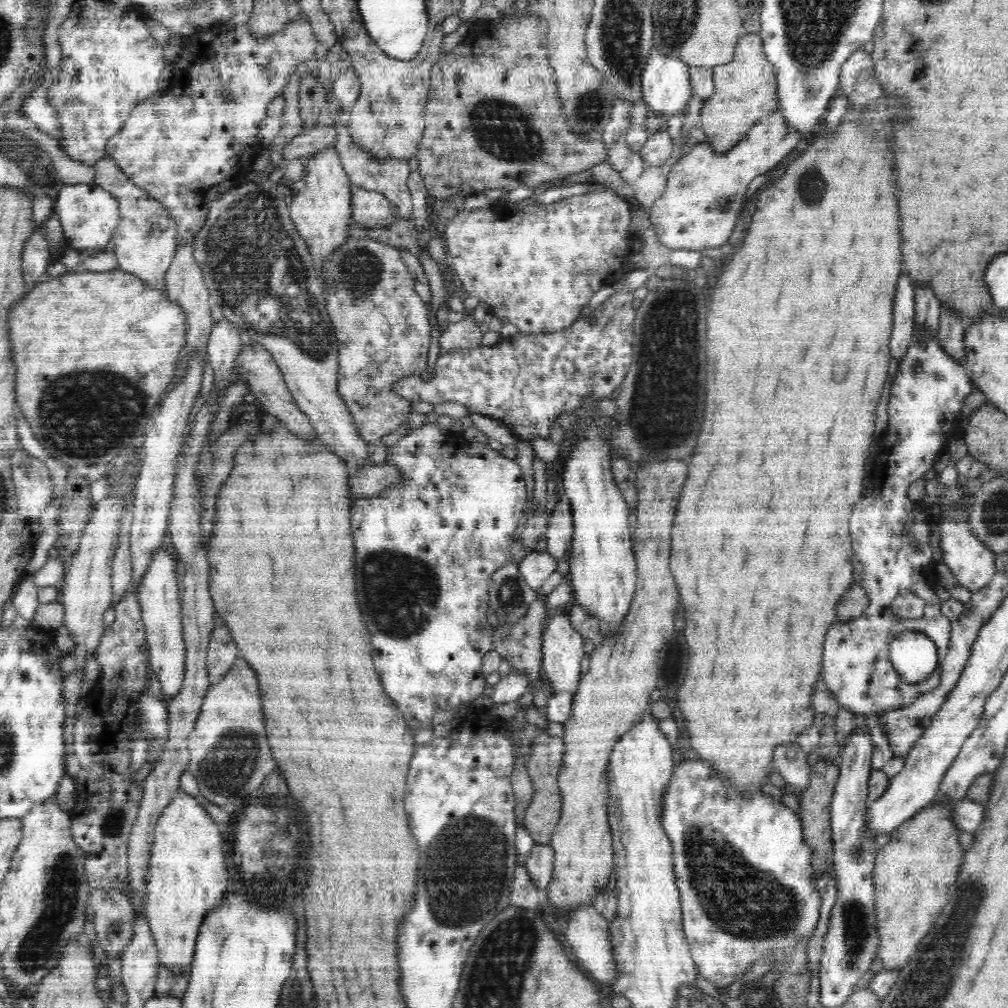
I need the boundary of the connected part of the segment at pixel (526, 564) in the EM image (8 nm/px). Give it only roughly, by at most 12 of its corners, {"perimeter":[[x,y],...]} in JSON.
{"perimeter":[[532,551],[519,562],[527,585],[538,591],[556,572],[548,551]]}

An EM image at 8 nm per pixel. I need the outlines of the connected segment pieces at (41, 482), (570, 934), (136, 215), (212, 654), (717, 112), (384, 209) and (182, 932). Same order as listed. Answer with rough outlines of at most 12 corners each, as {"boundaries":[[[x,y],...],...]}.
{"boundaries":[[[21,447],[12,454],[19,513],[37,520],[52,500],[50,473]],[[593,905],[567,918],[577,965],[607,985],[618,976],[610,924]],[[109,154],[94,182],[118,202],[119,269],[154,289],[177,249],[174,220]],[[216,616],[206,653],[211,684],[238,657],[230,629]],[[760,34],[713,67],[699,117],[714,152],[733,149],[779,104]],[[351,186],[351,217],[364,228],[388,228],[397,216],[381,192]],[[181,792],[154,828],[144,916],[188,973],[224,905],[227,832]]]}

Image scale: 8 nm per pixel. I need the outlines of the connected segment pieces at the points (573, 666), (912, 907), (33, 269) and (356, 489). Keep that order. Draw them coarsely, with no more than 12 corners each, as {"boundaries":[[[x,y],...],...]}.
{"boundaries":[[[569,616],[544,626],[542,670],[554,694],[575,693],[585,638]],[[926,806],[874,860],[878,954],[906,966],[962,866],[951,806]],[[42,228],[27,238],[22,250],[27,292],[52,262]],[[384,463],[350,475],[352,499],[380,494],[401,479]]]}

